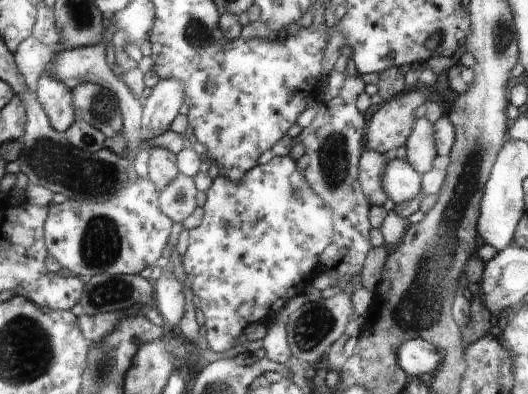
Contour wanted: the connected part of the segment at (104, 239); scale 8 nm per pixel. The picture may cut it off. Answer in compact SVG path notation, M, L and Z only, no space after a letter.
M135 176L127 185L106 202L72 202L50 204L50 220L46 220L46 244L50 244L50 256L54 256L64 268L80 276L94 276L98 272L137 276L144 268L155 266L166 240L170 238L172 219L163 212L159 192L150 179Z

